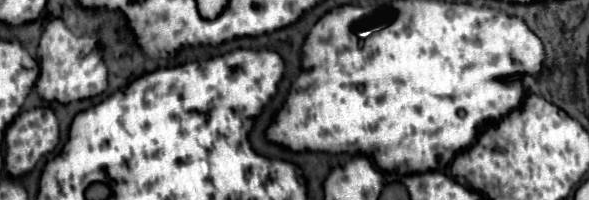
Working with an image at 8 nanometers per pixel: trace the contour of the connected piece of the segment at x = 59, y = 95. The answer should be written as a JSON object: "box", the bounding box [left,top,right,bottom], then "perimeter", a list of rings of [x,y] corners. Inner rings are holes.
{"box":[35,20,107,104],"perimeter":[[[53,20],[47,24],[37,46],[37,60],[41,72],[35,82],[35,92],[47,102],[55,100],[67,104],[85,100],[101,94],[107,88],[107,66],[95,50],[95,38],[73,36],[73,32],[61,20]]]}

